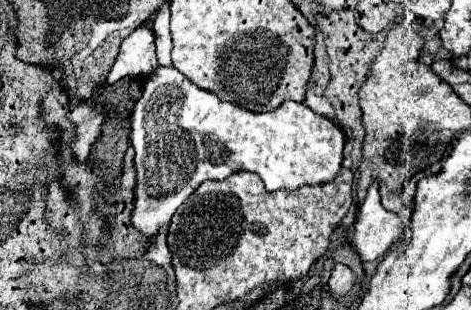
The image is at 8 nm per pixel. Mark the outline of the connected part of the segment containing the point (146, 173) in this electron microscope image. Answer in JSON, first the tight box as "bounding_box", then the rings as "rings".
{"bounding_box":[130,67,346,239],"rings":[[[158,67],[158,69],[148,77],[148,81],[144,83],[144,93],[142,93],[140,101],[138,101],[136,107],[134,107],[130,139],[132,139],[132,147],[134,147],[134,151],[136,151],[134,163],[136,163],[137,172],[135,186],[136,202],[131,220],[132,223],[140,229],[140,232],[145,235],[146,239],[149,239],[155,238],[160,234],[162,225],[166,225],[166,223],[170,221],[170,217],[174,215],[174,211],[184,203],[184,199],[186,199],[190,193],[194,193],[194,191],[200,187],[200,183],[202,183],[204,179],[222,181],[222,179],[226,179],[228,175],[232,175],[232,173],[236,173],[236,171],[252,171],[252,173],[256,173],[256,175],[264,181],[266,191],[270,191],[270,193],[280,191],[280,189],[292,193],[292,191],[296,191],[296,189],[300,189],[300,187],[304,187],[304,185],[322,185],[322,183],[332,181],[332,179],[336,177],[336,173],[340,171],[340,167],[342,167],[342,149],[344,149],[344,143],[346,143],[346,133],[344,133],[344,129],[342,129],[336,121],[332,121],[332,119],[328,119],[328,117],[324,117],[324,115],[314,113],[312,109],[308,109],[308,107],[302,105],[302,103],[284,101],[284,103],[282,103],[278,109],[274,109],[274,111],[268,111],[268,113],[252,113],[252,111],[240,109],[238,105],[220,101],[214,93],[208,93],[208,91],[204,91],[204,89],[192,85],[192,83],[190,83],[178,69],[174,69],[174,67]]]}

